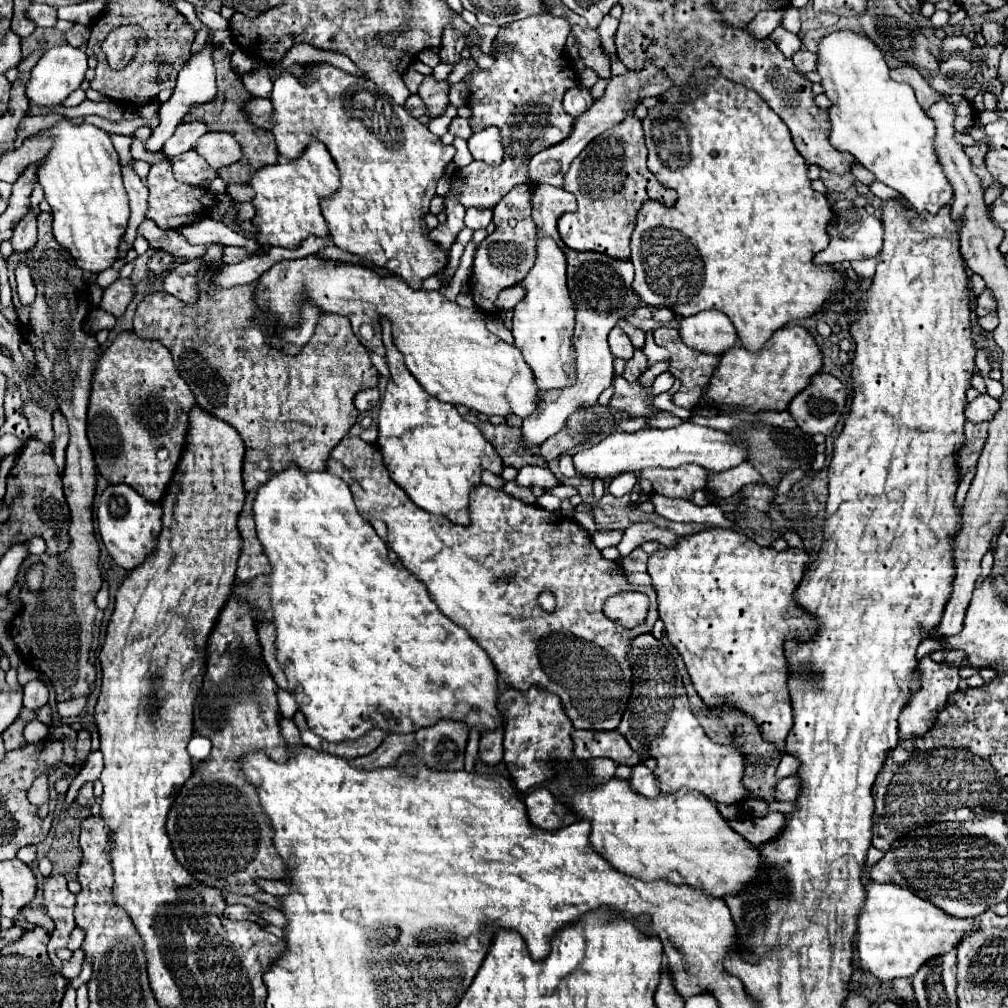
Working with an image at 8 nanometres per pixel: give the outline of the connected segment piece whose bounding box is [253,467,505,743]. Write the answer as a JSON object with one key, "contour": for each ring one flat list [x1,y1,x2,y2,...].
{"contour":[[287,467,285,471,273,475,265,485,261,485,253,505,253,513,257,523,257,537,265,549,265,555,273,565,273,571,269,573,269,587,271,587,273,623,277,627,277,661,285,669,289,681,289,693,295,697,299,711,305,713,307,723,315,735,327,739,329,743,341,743,341,741,355,741,371,729,383,729,389,733,415,733,423,727,435,725,441,719,463,721,469,729,477,729,479,735,503,727,505,719,497,709,499,701,497,669,491,663,489,655,479,647,477,641,469,637,469,633,463,627,455,625,449,617,445,617,439,611,439,607,429,597,427,587,413,573,409,573,405,567,395,567,389,561,387,545,379,539,373,527,359,517,351,491,345,481,341,481,337,475,331,475,327,471,305,475,297,467]]}

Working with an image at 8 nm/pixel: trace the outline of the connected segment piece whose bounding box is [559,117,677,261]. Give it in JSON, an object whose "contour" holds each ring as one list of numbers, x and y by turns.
{"contour":[[627,117,621,125,593,139,573,159,569,173,565,173,565,189,577,197,579,209,559,221,563,243,575,251,597,251,619,261,627,261,631,255,629,243,641,205,655,199,671,207,677,201,677,193,659,185,655,175,647,169,647,147,637,117]]}

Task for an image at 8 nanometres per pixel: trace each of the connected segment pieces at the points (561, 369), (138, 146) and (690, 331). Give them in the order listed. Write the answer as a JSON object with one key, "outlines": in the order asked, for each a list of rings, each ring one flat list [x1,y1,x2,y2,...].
{"outlines":[[[553,239,537,241,537,261,529,275,521,281,527,289,525,299,515,307,513,337,515,347,523,353,527,365,535,375,539,389,565,389,577,381,577,365,573,357,573,327,575,307,567,289,565,255]],[[131,137,133,139,133,145,131,145,131,155,133,159,145,159,145,161,151,161,153,167,147,175,147,187,149,187,149,209,145,213,147,219,153,219,157,223,157,227,161,229,179,229,183,225,189,225,201,217,205,217,209,213,209,207,213,205,215,197,207,191,207,189,193,189,189,185,181,185,175,181,173,173,171,173,171,165,161,161,163,159,163,153,145,153,145,143]],[[703,311,681,319,679,335,685,345,709,355,721,355,737,343,733,323,719,311]]]}

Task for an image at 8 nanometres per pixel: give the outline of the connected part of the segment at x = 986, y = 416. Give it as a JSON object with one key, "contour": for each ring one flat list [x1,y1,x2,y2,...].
{"contour":[[979,395,975,401,971,401,967,405,965,415,967,415,969,421,985,423,985,421,991,421,997,411,999,411,999,401,997,399,989,397,989,395]]}

